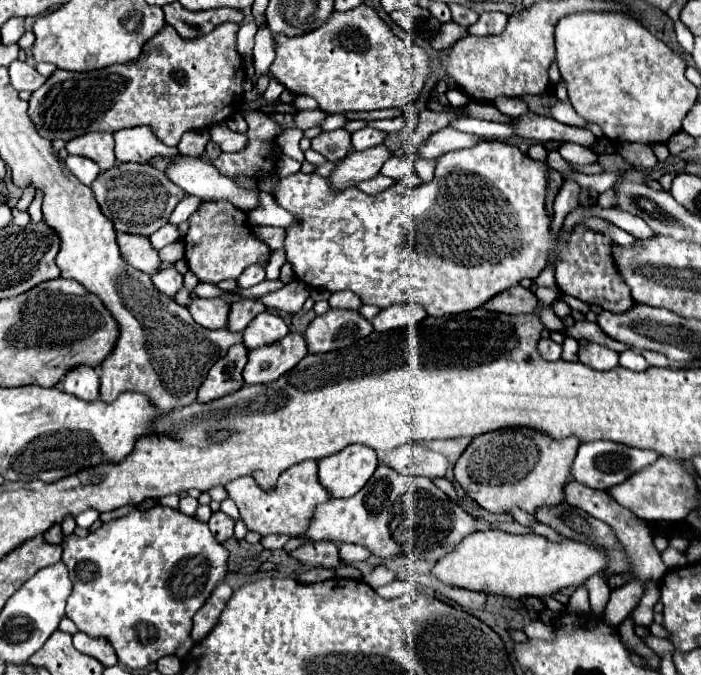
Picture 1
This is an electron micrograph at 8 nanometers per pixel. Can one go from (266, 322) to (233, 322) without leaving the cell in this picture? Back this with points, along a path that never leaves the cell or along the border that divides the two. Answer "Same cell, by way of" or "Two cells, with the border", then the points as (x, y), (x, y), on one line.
Two cells, with the border (243, 333), (258, 314), (266, 311)

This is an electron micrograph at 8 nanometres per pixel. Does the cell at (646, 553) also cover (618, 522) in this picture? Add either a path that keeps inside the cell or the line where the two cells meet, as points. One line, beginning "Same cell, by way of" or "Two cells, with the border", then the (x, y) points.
Same cell, by way of (632, 538)

